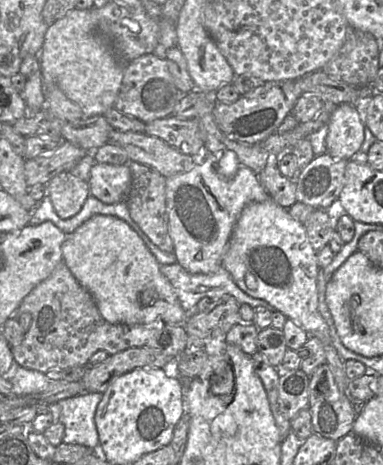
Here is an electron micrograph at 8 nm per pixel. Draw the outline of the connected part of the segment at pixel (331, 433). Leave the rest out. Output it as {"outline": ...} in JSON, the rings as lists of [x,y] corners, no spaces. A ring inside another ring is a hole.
{"outline":[[[319,366],[309,379],[309,410],[313,433],[334,441],[353,433],[356,413],[352,399],[347,392],[339,389],[329,366]],[[320,381],[327,383],[326,392],[318,390]]]}

